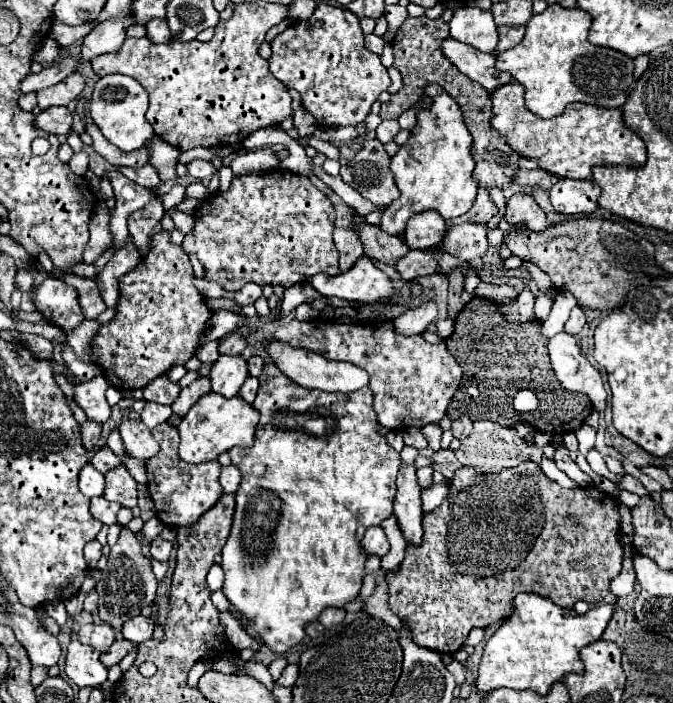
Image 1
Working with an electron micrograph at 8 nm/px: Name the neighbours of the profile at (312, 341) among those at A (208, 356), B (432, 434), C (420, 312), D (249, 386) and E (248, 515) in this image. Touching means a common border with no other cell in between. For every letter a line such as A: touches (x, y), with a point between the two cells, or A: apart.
A: apart
B: touches (430, 422)
C: touches (402, 333)
D: apart
E: touches (372, 406)

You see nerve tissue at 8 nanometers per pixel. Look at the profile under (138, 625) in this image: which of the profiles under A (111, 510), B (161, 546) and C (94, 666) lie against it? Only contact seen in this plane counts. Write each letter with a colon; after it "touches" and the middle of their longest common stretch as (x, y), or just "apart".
A: apart
B: apart
C: apart

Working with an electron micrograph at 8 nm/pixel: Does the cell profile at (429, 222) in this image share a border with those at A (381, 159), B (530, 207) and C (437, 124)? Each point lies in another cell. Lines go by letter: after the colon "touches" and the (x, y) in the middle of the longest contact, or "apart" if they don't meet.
A: apart
B: apart
C: touches (426, 211)

